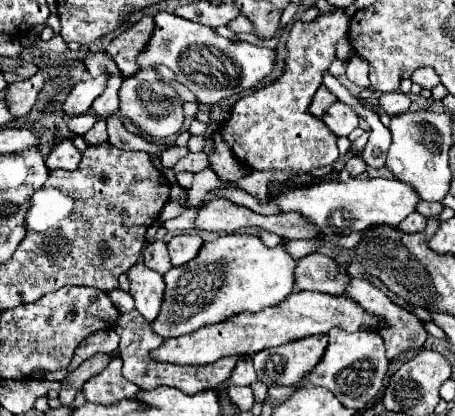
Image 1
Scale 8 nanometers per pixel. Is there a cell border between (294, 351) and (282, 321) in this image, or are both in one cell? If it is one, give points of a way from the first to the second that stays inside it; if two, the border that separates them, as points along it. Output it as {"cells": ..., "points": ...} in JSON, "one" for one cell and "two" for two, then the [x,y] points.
{"cells":"two","points":[[252,357],[256,352],[261,352],[262,350],[287,345],[288,342],[300,341],[302,338],[312,337],[316,334],[328,333]]}

